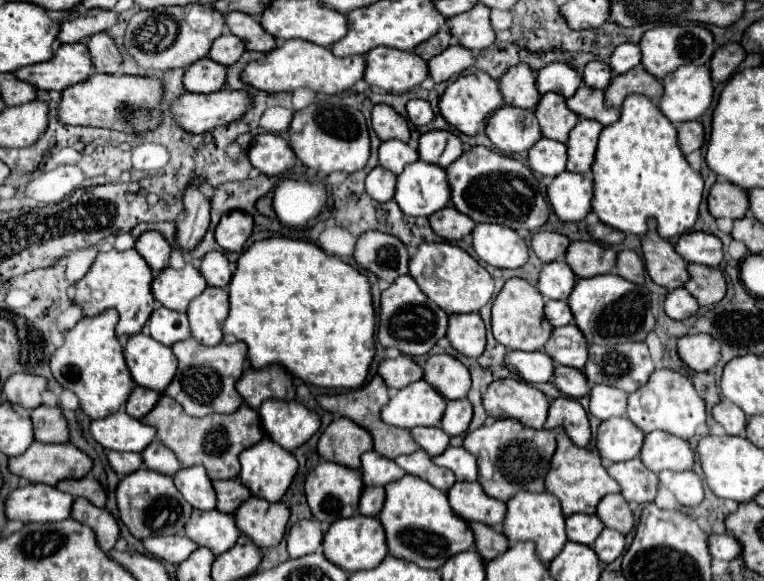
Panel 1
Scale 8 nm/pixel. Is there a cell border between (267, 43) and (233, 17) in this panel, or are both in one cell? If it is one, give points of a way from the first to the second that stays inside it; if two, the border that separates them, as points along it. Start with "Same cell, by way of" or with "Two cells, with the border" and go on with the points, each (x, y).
Same cell, by way of (247, 26)

